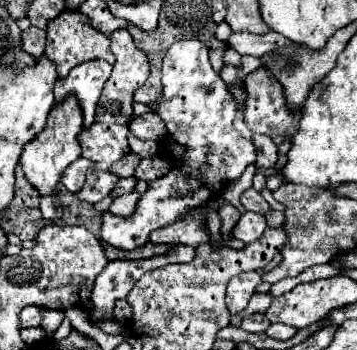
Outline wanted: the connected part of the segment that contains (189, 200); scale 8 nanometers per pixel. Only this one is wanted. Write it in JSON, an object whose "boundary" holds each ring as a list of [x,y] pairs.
{"boundary":[[[198,39],[176,41],[162,61],[162,97],[150,103],[168,129],[168,137],[184,147],[182,157],[170,157],[170,171],[148,183],[148,191],[140,195],[130,217],[102,213],[102,243],[122,251],[132,251],[150,241],[154,229],[168,227],[182,219],[188,211],[207,203],[211,195],[218,197],[230,181],[236,181],[244,169],[256,161],[256,147],[244,139],[232,125],[236,105],[228,95],[224,81],[208,61],[208,49]]]}

